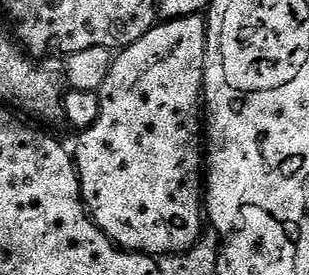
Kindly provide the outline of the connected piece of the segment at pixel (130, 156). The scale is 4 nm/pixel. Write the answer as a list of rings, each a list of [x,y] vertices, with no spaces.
[[[190,16],[189,18],[181,18],[180,20],[169,20],[166,22],[156,23],[154,28],[148,30],[144,36],[137,38],[137,42],[133,42],[128,48],[122,49],[112,59],[111,69],[105,78],[105,82],[99,87],[99,101],[101,102],[101,114],[97,114],[97,122],[93,122],[93,126],[82,129],[79,140],[79,145],[73,148],[73,159],[79,169],[79,188],[83,191],[83,203],[87,206],[87,211],[92,220],[104,234],[112,240],[113,243],[119,245],[121,248],[126,248],[128,252],[142,252],[149,256],[162,258],[165,256],[173,256],[180,252],[188,252],[194,244],[199,240],[201,233],[205,228],[205,124],[201,119],[201,97],[203,95],[203,72],[207,68],[209,59],[209,44],[207,48],[207,24],[203,16]]]

